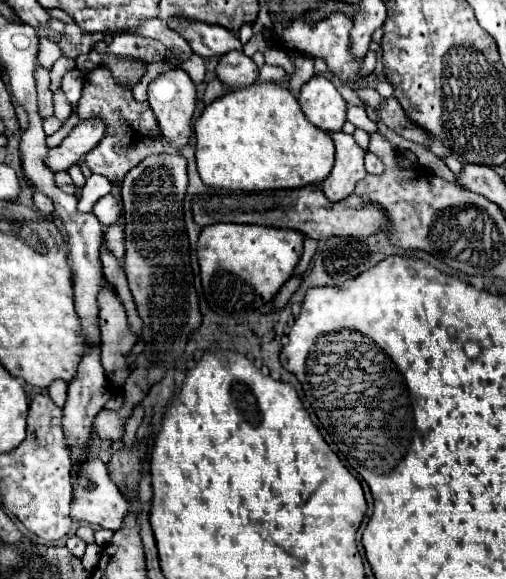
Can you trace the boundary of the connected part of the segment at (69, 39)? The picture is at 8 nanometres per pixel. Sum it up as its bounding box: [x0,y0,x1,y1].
[58,26,102,60]

